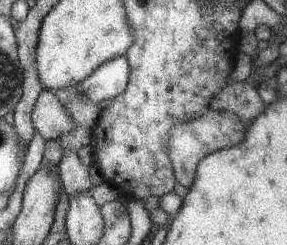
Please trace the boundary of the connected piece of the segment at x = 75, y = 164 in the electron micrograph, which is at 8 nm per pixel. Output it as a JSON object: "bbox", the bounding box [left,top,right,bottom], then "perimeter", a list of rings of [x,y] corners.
{"bbox":[57,148,92,197],"perimeter":[[[63,148],[57,168],[62,190],[69,197],[74,197],[77,193],[83,193],[92,188],[88,167],[83,166],[76,150]]]}

